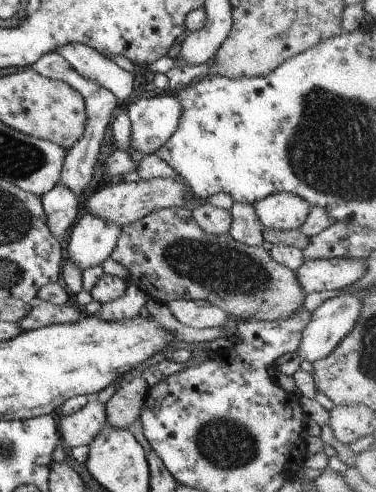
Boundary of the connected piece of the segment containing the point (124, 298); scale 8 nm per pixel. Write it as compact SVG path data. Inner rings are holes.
M126 284L120 297L100 304L97 316L106 321L120 321L138 315L140 307L146 303L148 297L136 284Z

